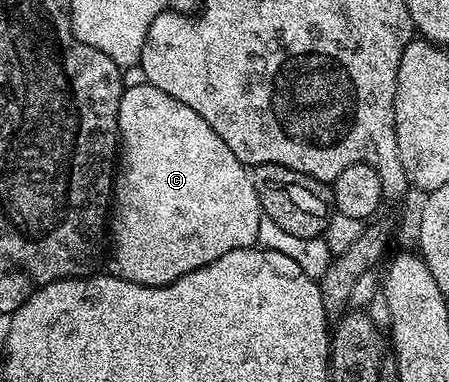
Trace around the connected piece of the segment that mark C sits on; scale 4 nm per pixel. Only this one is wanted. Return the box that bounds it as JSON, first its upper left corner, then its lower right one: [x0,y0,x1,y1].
[110,82,262,288]

